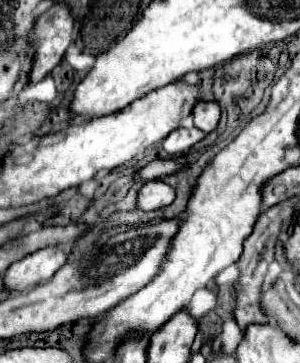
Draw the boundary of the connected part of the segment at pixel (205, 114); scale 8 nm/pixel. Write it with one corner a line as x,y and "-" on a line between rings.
199,102
193,108
193,118
195,118
195,126
205,134
209,134
217,128
217,122
221,118
221,108
217,102

